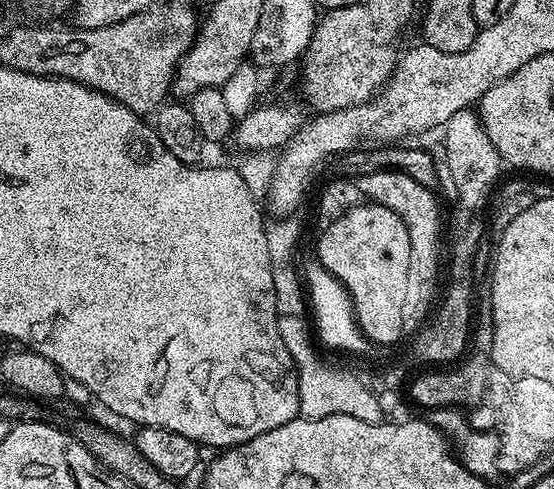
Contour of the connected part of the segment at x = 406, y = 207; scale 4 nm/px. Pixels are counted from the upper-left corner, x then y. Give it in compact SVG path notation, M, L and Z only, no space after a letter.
M372 170L355 181L368 202L377 202L380 206L390 208L390 212L398 212L402 224L406 224L406 232L410 232L408 273L416 278L416 294L424 298L424 294L428 294L428 286L432 286L432 270L436 270L436 264L442 259L442 253L436 247L436 241L440 238L440 206L431 188L400 170Z

